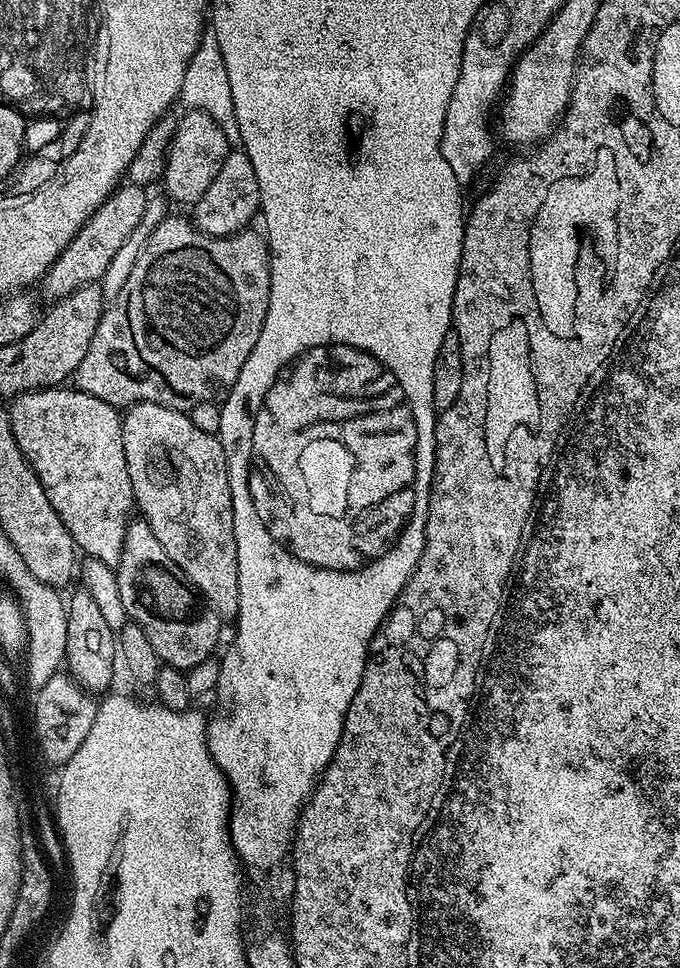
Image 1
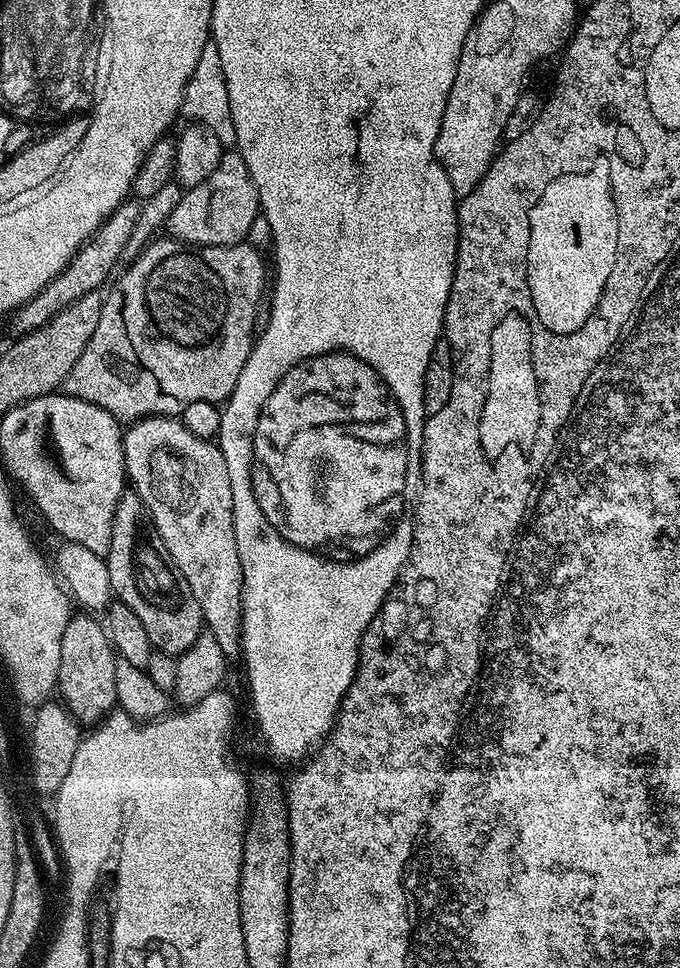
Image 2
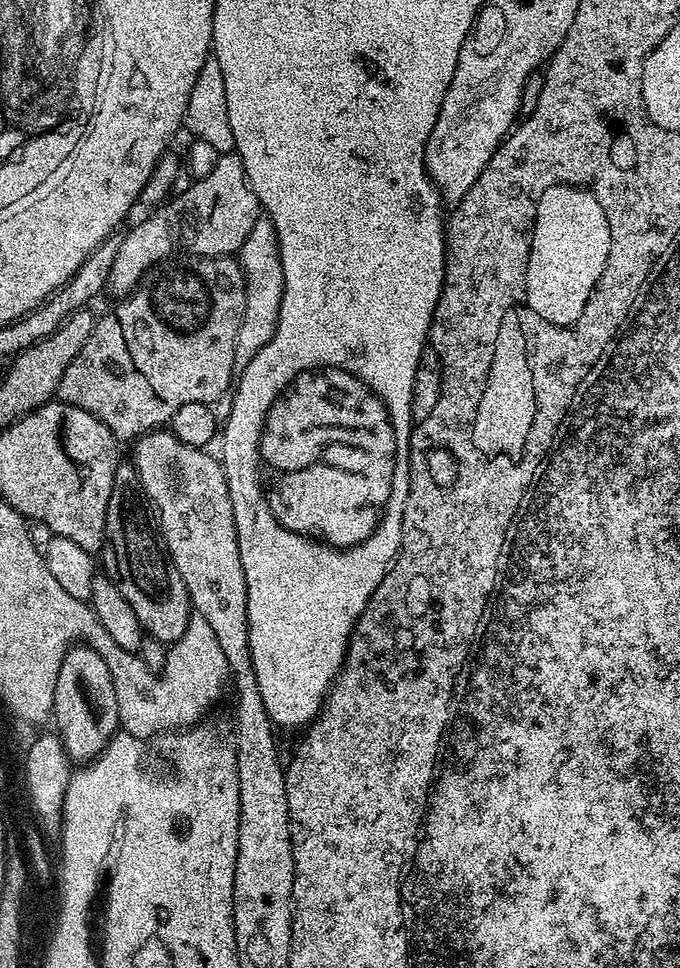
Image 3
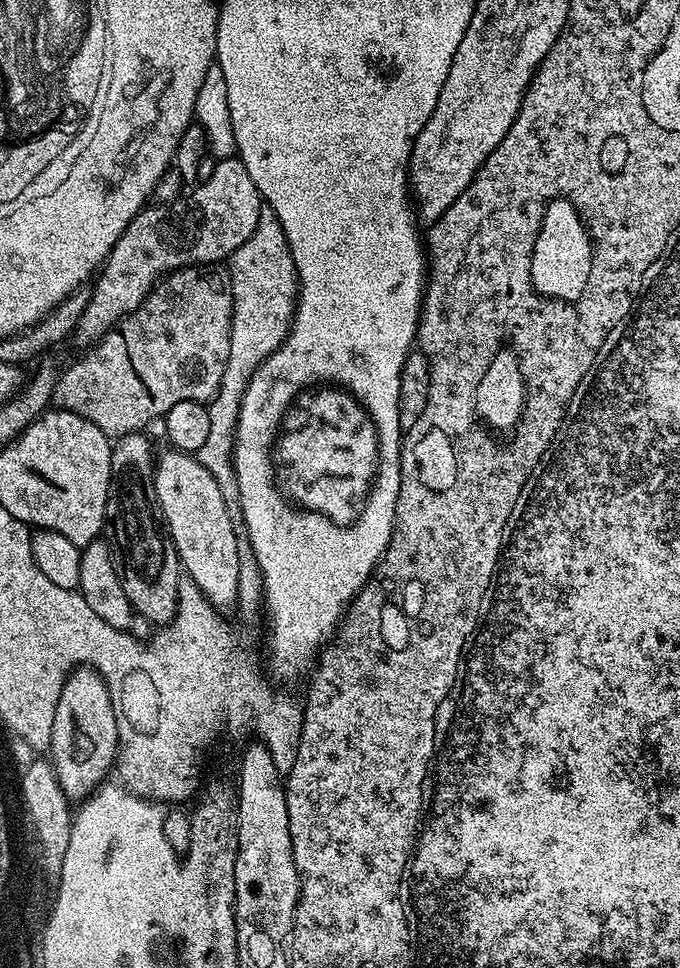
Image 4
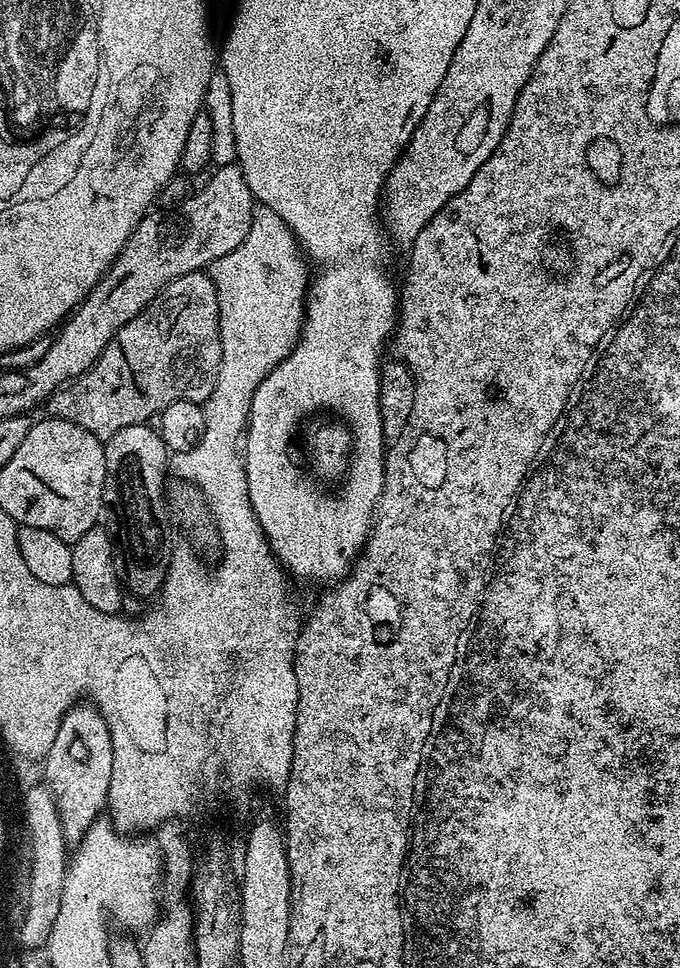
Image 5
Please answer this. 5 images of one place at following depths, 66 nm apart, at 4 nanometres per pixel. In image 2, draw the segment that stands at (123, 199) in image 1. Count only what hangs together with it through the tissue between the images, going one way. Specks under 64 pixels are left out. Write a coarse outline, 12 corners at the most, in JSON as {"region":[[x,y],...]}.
{"region":[[119,204],[63,270],[9,317],[9,337],[46,326],[103,289],[141,205]]}

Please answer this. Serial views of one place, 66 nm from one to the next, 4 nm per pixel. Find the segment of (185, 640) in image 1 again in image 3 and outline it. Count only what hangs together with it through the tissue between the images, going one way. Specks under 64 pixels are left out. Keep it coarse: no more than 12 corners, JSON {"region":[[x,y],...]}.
{"region":[[132,462],[106,506],[107,575],[167,646],[194,615]]}

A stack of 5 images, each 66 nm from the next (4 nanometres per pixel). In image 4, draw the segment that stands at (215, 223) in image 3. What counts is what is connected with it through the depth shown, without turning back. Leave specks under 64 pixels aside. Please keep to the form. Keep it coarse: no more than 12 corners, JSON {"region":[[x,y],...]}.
{"region":[[239,158],[141,208],[91,285],[95,344],[165,274],[227,261],[262,201]]}

